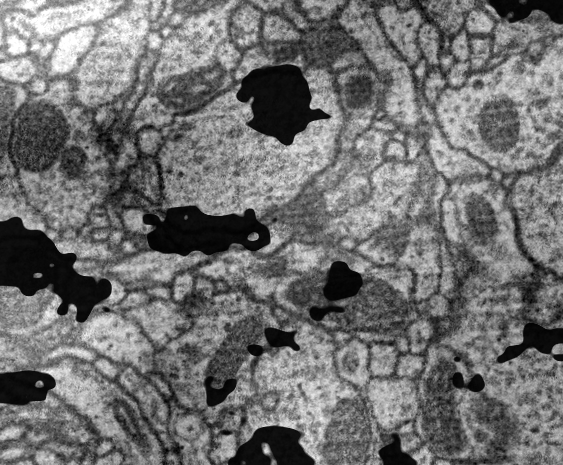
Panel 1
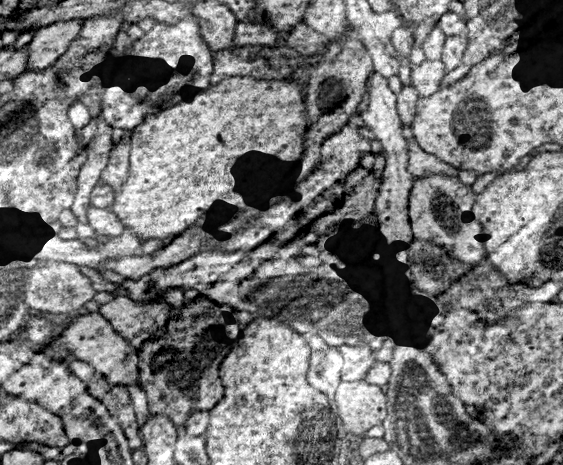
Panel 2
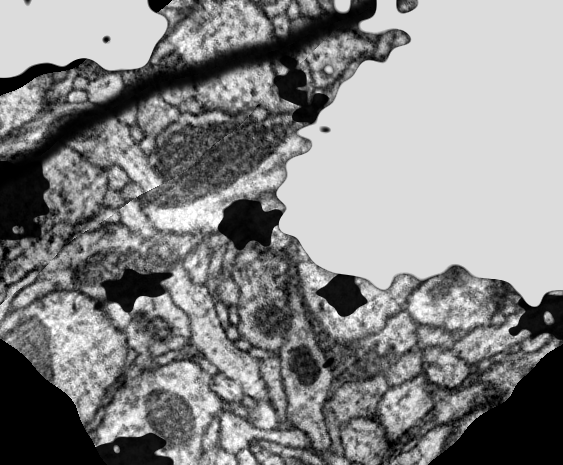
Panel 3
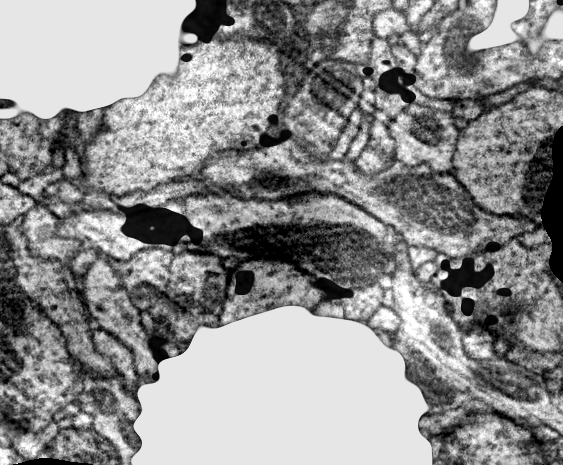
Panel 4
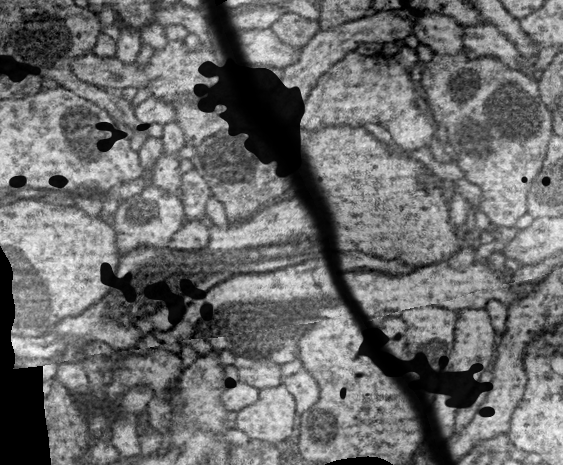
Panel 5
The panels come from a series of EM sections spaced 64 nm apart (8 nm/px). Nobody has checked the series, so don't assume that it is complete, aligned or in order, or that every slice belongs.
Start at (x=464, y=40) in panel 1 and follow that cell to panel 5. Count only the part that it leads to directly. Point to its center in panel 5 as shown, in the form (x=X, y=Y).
(x=129, y=46)

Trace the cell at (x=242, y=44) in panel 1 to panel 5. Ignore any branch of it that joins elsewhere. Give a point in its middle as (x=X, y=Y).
(x=297, y=31)

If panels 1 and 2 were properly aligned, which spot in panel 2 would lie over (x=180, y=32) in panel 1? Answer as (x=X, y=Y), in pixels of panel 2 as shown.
(x=153, y=33)

